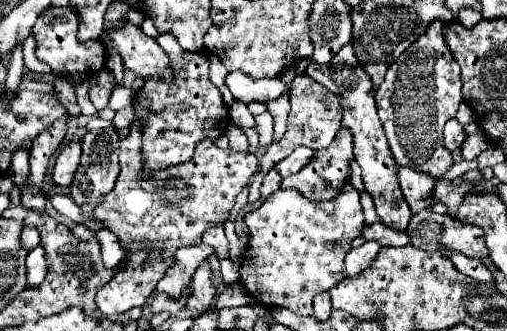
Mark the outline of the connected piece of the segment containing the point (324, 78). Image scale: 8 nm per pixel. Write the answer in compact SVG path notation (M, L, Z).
M345 45L329 63L319 65L319 63L309 63L305 69L305 75L319 81L321 85L325 85L329 91L333 93L341 93L343 101L343 125L351 129L353 137L355 137L355 161L361 165L363 169L363 183L365 189L371 193L371 197L375 199L375 207L377 207L377 215L381 217L381 223L397 229L397 231L405 231L409 217L411 217L411 209L397 185L397 171L395 171L395 159L393 153L389 153L389 145L387 145L387 137L383 133L381 121L377 117L377 109L375 109L375 99L371 95L371 85L369 85L369 77L365 77L365 71L361 69L361 65L357 65L357 59L353 57L353 47Z

